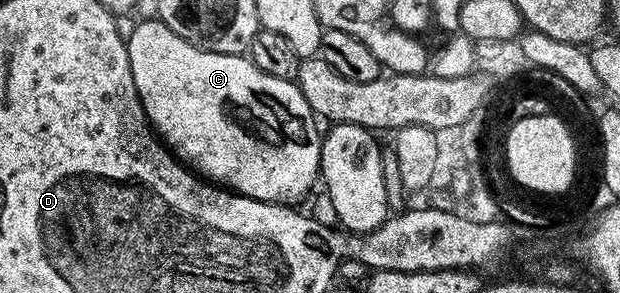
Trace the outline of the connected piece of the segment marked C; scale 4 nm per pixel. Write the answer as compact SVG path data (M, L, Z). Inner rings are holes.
M143 20L138 23L136 31L131 39L126 41L127 55L131 65L131 75L133 84L139 93L139 99L143 105L143 111L147 113L147 120L151 123L156 135L180 159L185 160L186 165L190 167L196 175L218 184L237 194L244 194L246 198L256 198L259 202L277 202L280 204L299 204L303 197L311 190L311 185L316 185L320 177L319 161L321 160L321 130L315 127L317 116L309 108L305 96L301 96L298 85L292 80L281 79L277 76L269 75L263 72L261 68L254 65L250 57L243 54L218 54L197 48L189 44L181 36L174 34L164 22L158 20Z

